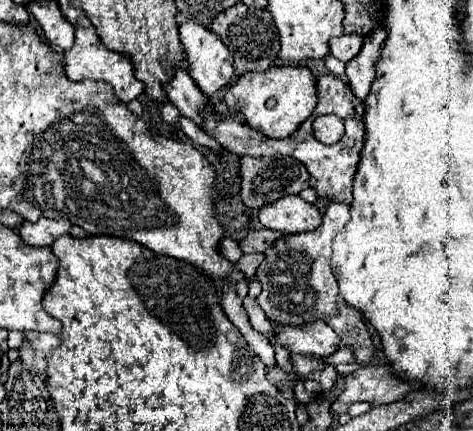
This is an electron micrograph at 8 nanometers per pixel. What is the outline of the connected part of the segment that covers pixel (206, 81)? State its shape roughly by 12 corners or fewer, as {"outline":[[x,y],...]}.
{"outline":[[202,24],[180,26],[188,74],[206,96],[234,74],[230,50]]}

